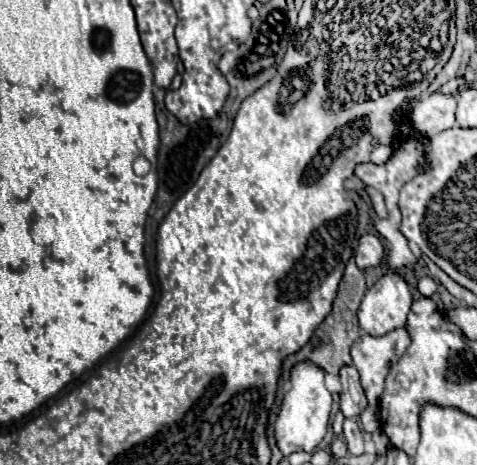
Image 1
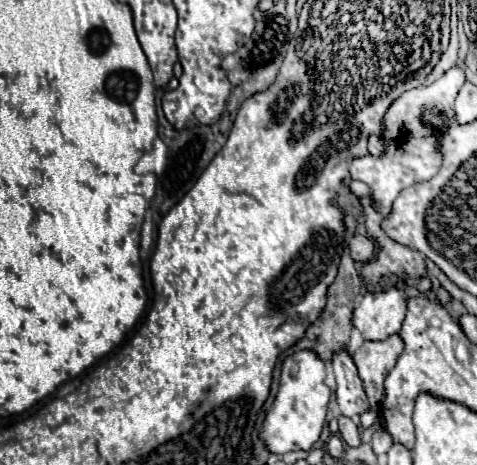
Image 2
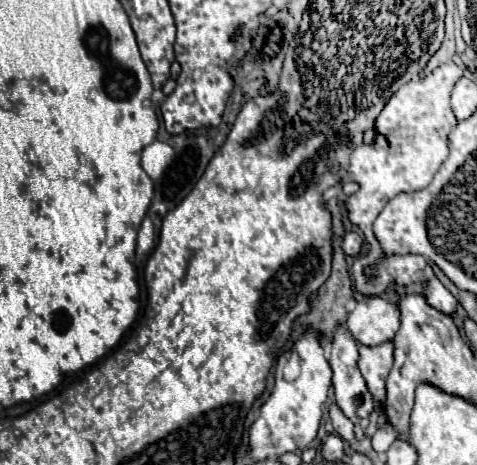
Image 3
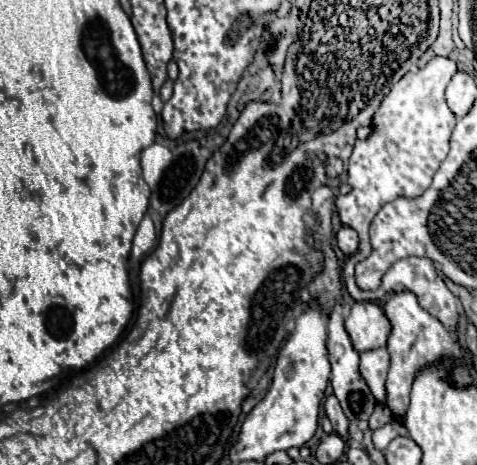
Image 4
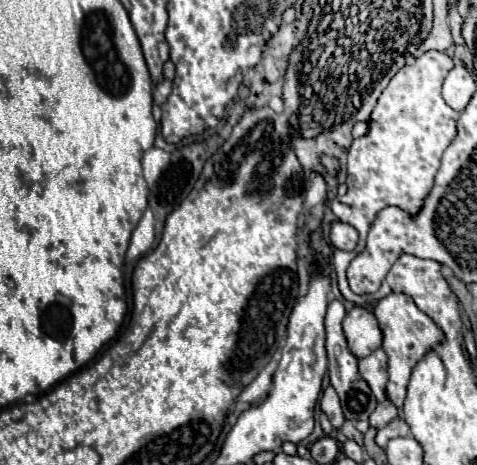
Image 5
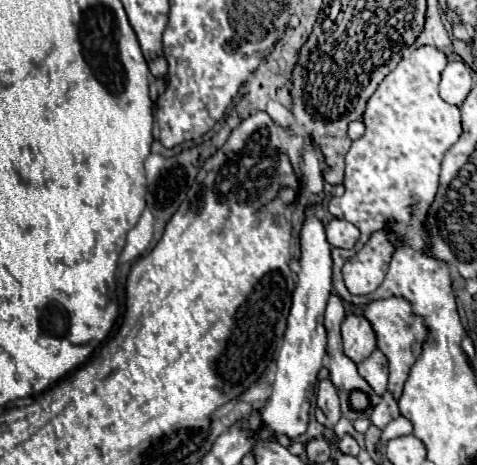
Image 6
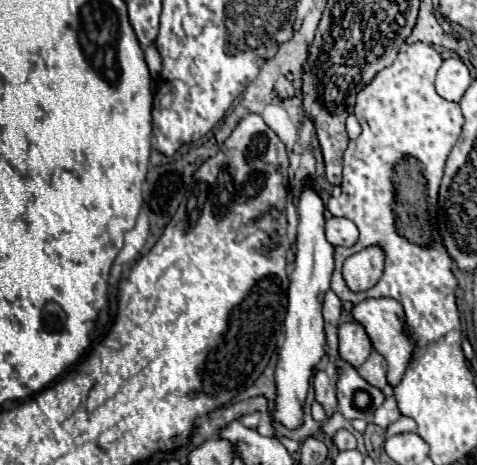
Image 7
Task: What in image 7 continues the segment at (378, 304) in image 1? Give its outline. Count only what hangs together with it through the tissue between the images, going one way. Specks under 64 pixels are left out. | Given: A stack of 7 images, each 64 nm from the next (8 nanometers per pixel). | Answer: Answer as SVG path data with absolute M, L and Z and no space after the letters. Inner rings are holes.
M346 322L338 328L338 338L340 338L340 356L350 362L354 368L358 368L372 352L372 342L368 340L368 334L364 332L362 324L356 322Z

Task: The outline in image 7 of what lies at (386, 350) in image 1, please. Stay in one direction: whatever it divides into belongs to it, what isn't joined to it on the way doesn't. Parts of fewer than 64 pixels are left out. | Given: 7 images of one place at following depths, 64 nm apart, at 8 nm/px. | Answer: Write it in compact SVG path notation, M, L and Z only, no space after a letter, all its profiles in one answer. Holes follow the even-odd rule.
M372 350L372 354L368 356L368 360L358 368L358 374L372 386L384 390L386 382L386 360L384 356L380 356L376 350Z

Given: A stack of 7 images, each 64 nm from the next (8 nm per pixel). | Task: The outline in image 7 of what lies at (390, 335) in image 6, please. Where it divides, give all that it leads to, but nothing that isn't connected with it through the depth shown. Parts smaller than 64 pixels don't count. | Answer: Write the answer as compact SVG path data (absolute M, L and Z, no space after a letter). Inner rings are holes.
M368 298L360 304L356 304L352 314L354 314L354 320L366 328L374 350L378 350L386 358L388 384L392 388L396 388L396 384L400 384L400 380L404 376L404 368L408 368L410 358L412 358L412 340L408 340L408 334L404 332L404 308L402 308L402 304L398 300L392 300L392 298Z

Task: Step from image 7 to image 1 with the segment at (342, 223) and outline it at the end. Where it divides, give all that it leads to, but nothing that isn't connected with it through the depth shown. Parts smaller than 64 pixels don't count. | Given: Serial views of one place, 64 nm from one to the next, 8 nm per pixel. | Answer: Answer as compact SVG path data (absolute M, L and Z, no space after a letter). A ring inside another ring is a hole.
M366 234L358 242L354 258L356 258L356 264L358 264L360 270L374 268L374 266L380 266L386 260L386 248L384 248L384 244L380 242L378 236Z

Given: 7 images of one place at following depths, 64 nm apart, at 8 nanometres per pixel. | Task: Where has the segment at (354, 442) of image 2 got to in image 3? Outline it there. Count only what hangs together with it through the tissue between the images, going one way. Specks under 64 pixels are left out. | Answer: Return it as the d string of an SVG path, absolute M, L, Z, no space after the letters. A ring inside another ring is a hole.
M332 404L330 408L330 418L332 418L332 424L334 424L334 430L346 440L346 442L356 442L356 436L354 436L354 424L340 412L340 408L336 404Z

